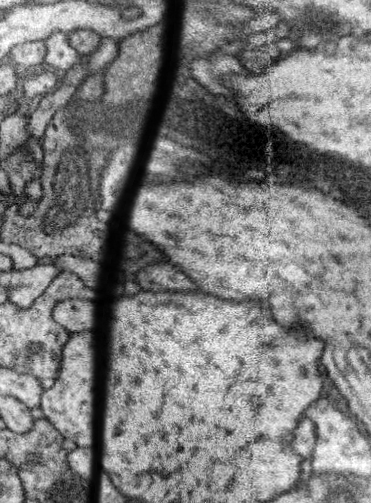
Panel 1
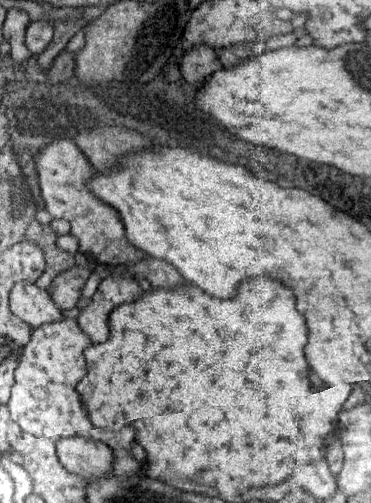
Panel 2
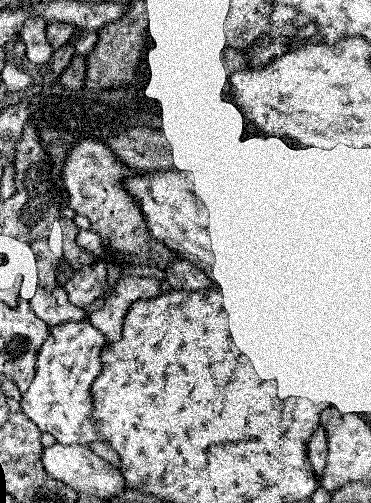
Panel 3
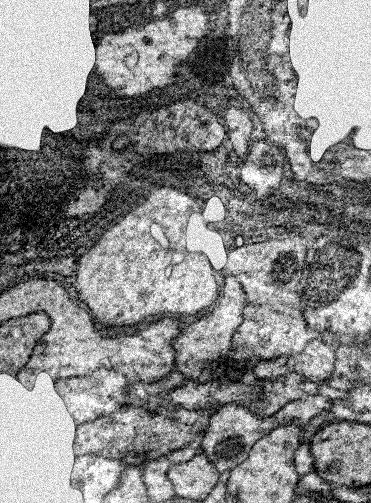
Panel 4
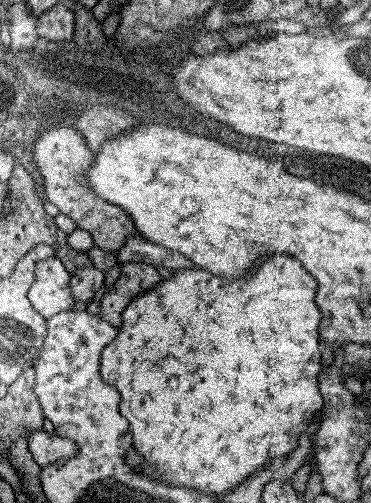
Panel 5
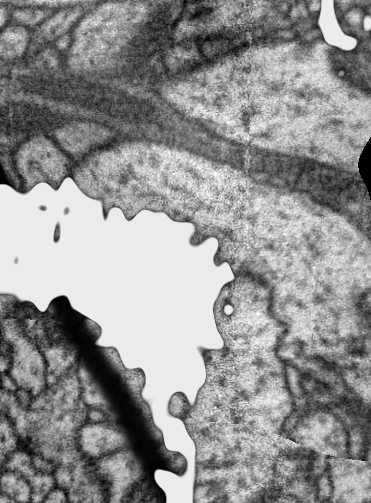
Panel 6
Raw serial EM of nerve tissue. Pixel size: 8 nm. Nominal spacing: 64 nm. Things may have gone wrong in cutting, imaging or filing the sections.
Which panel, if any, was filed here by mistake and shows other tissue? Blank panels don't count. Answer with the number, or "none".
4

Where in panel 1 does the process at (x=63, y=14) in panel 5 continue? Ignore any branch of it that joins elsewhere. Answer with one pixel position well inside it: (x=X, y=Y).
(x=83, y=41)

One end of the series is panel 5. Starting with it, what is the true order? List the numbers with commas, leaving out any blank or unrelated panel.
5, 6, 2, 3, 1

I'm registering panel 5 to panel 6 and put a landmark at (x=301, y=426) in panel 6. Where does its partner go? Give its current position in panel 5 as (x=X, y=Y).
(x=332, y=422)

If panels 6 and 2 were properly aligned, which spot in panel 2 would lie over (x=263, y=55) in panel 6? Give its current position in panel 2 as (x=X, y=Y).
(x=272, y=58)

